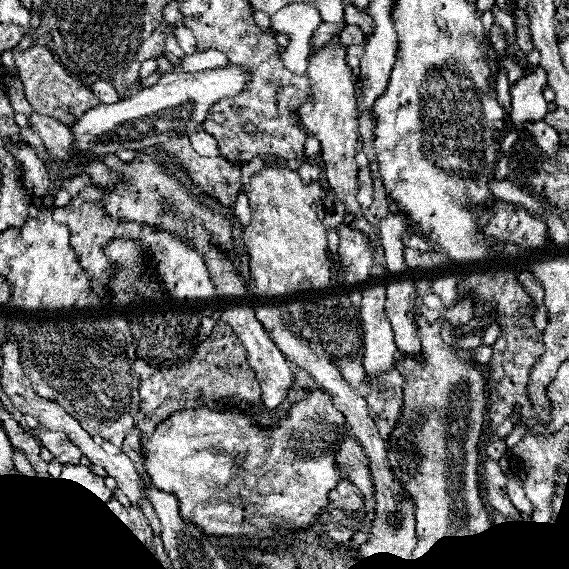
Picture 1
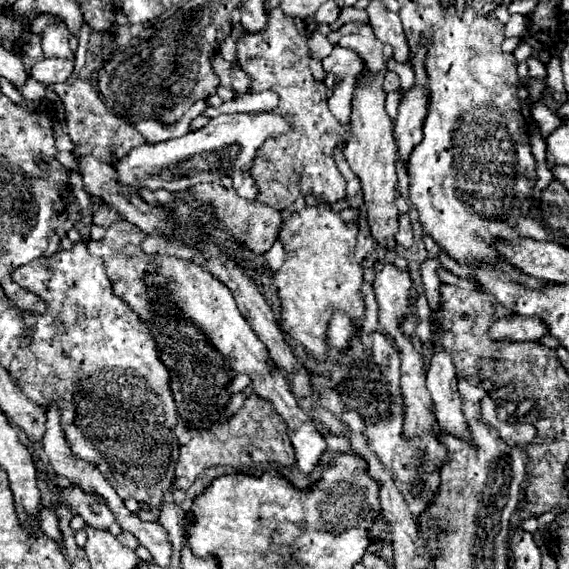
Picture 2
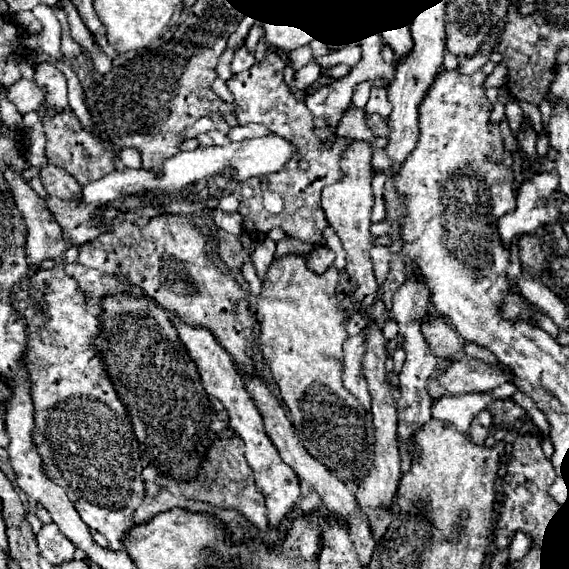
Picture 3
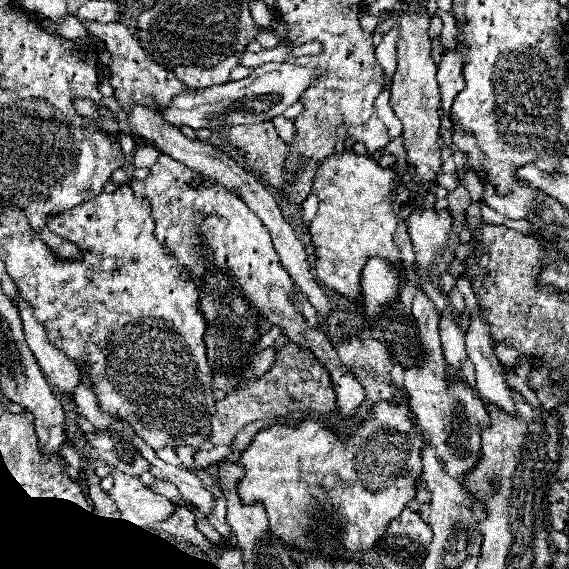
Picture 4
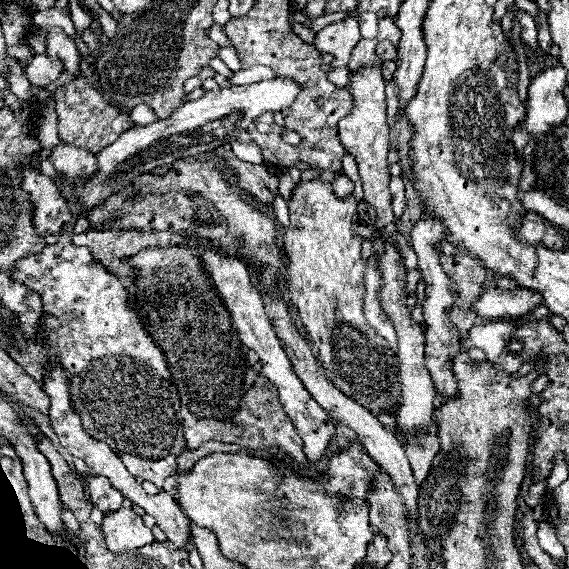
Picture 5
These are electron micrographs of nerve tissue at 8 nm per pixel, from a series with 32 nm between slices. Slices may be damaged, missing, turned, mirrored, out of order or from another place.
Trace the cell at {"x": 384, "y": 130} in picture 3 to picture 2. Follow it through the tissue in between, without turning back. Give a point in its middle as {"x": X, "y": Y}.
{"x": 391, "y": 83}

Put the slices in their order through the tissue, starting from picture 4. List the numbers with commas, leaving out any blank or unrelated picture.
4, 2, 1, 5, 3

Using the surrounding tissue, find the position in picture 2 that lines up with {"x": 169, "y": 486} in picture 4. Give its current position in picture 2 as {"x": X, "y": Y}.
{"x": 131, "y": 536}

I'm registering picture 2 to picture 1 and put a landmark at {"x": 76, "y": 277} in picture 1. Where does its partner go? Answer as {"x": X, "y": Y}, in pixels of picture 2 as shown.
{"x": 113, "y": 298}

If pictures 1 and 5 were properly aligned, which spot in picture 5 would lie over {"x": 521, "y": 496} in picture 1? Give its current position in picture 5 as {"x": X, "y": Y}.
{"x": 553, "y": 541}

